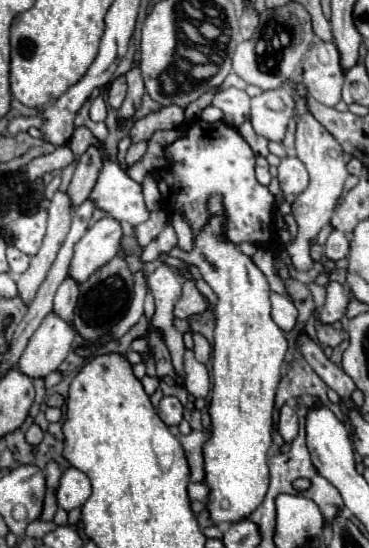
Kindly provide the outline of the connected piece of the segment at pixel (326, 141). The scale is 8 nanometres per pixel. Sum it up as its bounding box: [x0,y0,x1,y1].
[284,81,348,269]

